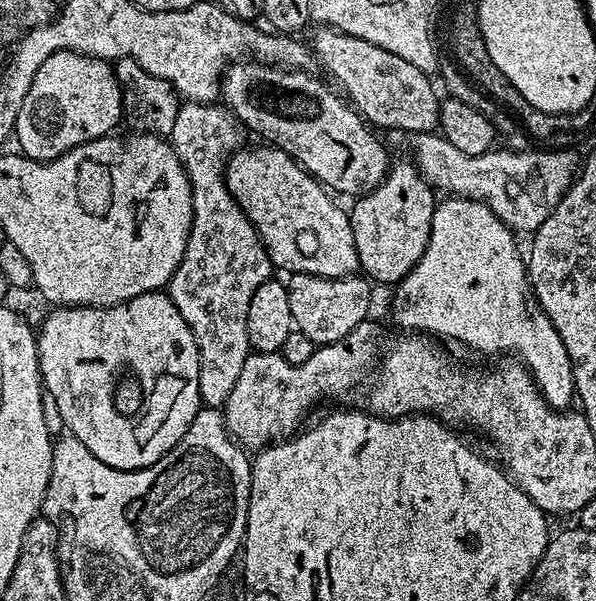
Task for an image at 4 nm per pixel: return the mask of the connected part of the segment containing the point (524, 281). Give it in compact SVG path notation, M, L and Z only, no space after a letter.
M445 197L436 204L431 217L431 233L423 257L396 284L393 295L393 319L398 328L409 333L424 333L438 340L454 339L473 351L493 355L496 351L518 351L520 362L524 363L532 375L542 397L551 407L565 409L574 402L573 370L555 333L555 325L547 313L537 305L533 288L529 286L529 273L523 251L517 248L518 236L491 211L486 203L478 199Z

